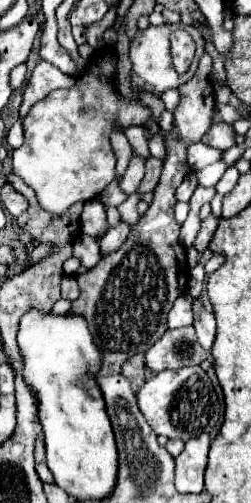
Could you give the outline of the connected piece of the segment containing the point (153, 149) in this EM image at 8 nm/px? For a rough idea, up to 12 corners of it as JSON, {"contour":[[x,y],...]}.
{"contour":[[160,132],[148,140],[150,154],[166,158],[166,142]]}

